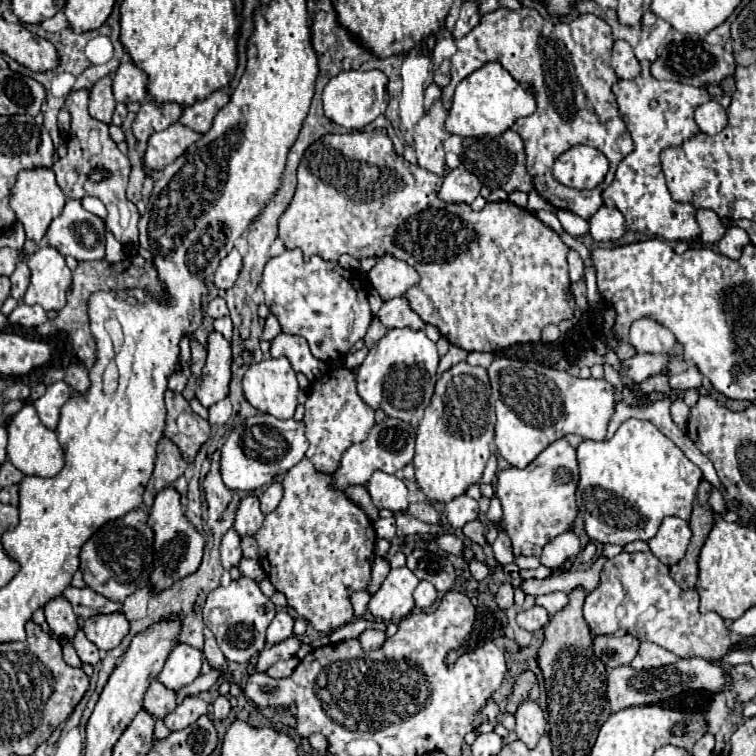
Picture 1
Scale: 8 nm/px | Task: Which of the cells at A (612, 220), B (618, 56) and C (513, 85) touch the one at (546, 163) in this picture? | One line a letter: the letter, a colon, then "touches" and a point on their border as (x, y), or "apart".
A: touches (595, 213)
B: touches (610, 60)
C: touches (513, 77)

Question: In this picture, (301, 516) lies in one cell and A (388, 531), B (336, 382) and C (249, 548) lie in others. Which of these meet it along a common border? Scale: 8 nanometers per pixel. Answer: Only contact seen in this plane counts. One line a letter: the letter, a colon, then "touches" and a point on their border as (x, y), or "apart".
A: touches (374, 530)
B: touches (315, 467)
C: touches (257, 546)

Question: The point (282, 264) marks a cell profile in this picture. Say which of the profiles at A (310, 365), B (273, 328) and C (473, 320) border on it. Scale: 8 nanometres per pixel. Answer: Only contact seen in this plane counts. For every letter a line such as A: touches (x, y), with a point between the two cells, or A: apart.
A: touches (307, 343)
B: touches (277, 321)
C: touches (312, 255)

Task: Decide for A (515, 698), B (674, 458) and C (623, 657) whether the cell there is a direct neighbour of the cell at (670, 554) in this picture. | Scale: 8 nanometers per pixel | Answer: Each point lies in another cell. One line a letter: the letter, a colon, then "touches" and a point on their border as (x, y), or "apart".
A: apart
B: touches (661, 524)
C: apart

